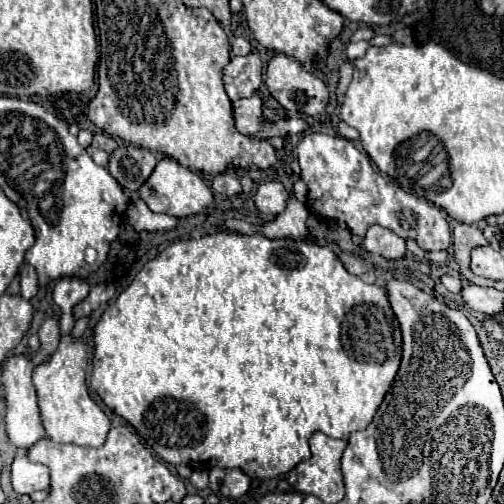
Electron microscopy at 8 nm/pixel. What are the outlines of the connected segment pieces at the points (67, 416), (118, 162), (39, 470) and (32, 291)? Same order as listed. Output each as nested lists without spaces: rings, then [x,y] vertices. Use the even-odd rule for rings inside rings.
[[[64,335],[60,339],[58,349],[52,357],[38,367],[34,367],[32,381],[38,393],[38,407],[42,415],[42,425],[46,435],[54,441],[86,445],[86,447],[100,447],[110,431],[110,419],[106,413],[90,399],[86,387],[86,367],[88,367],[88,345],[86,341]]]
[[[134,145],[118,147],[110,153],[108,171],[126,191],[138,191],[152,175],[158,159],[152,151]]]
[[[26,455],[14,457],[12,463],[12,487],[20,495],[30,495],[50,487],[50,471],[46,465],[32,463]]]
[[[24,265],[20,271],[20,295],[24,299],[32,299],[38,291],[38,279],[36,279],[36,271],[32,265]]]

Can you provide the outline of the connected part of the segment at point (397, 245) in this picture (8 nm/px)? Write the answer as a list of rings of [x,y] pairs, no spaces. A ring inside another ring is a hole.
[[[372,225],[368,229],[362,245],[366,251],[376,253],[384,259],[402,259],[406,255],[406,241],[380,225]]]

